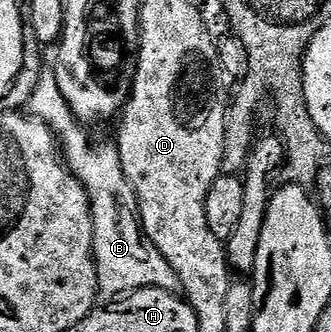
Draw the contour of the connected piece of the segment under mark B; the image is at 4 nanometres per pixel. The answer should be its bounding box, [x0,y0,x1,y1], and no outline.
[28,70,181,293]

